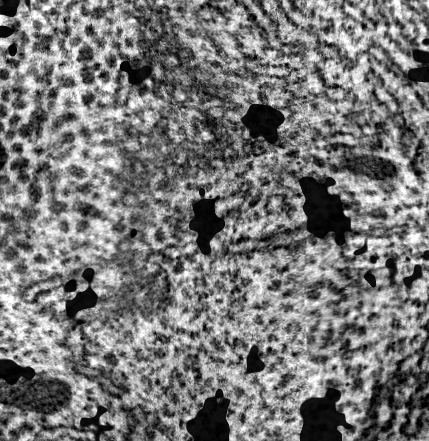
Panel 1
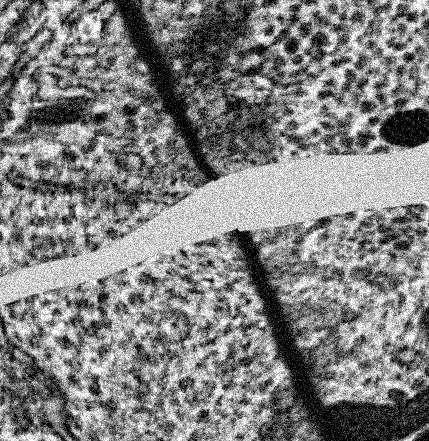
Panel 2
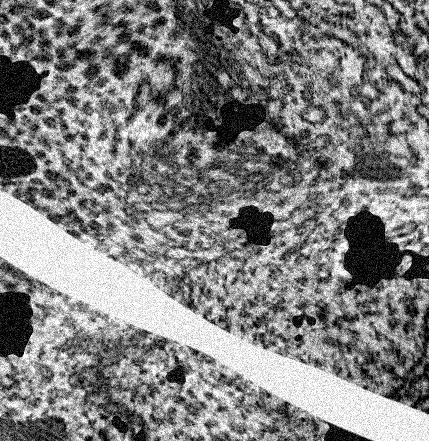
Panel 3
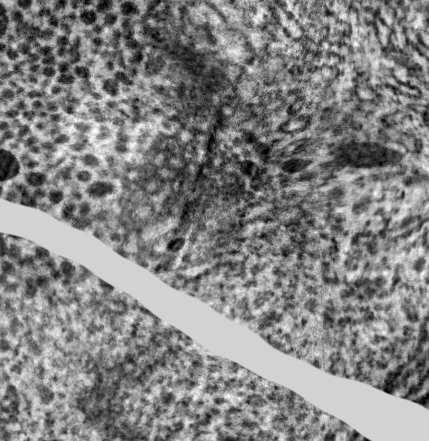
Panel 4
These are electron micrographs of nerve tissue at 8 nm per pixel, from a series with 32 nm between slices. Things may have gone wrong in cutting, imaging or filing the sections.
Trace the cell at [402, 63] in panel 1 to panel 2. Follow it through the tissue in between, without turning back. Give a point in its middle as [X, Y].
[8, 17]

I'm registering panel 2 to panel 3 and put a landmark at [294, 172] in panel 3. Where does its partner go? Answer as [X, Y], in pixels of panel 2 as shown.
[156, 118]

